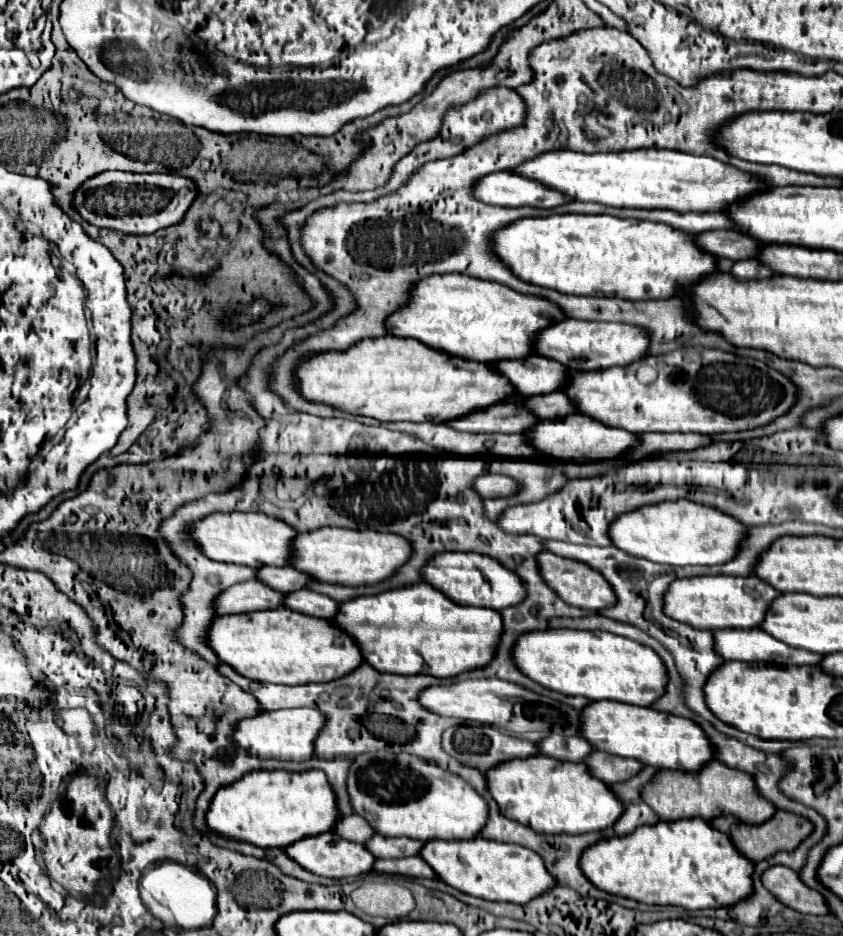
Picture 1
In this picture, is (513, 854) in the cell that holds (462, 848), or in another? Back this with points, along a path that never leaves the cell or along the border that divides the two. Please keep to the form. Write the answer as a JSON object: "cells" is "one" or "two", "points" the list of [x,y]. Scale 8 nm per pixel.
{"cells":"one","points":[[487,865],[506,850]]}

